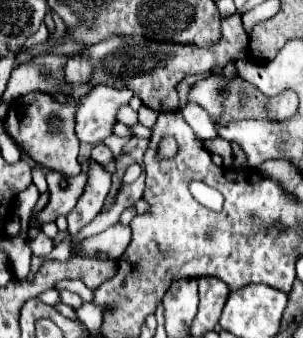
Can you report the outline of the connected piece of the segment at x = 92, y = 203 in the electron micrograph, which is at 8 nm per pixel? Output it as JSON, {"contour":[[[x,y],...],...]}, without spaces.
{"contour":[[[91,159],[89,165],[87,165],[85,191],[79,197],[73,211],[67,215],[71,235],[79,233],[87,223],[91,223],[95,219],[95,215],[103,207],[103,201],[105,201],[105,197],[109,193],[109,187],[111,187],[111,173],[105,171],[103,165],[99,165],[97,161]]]}

